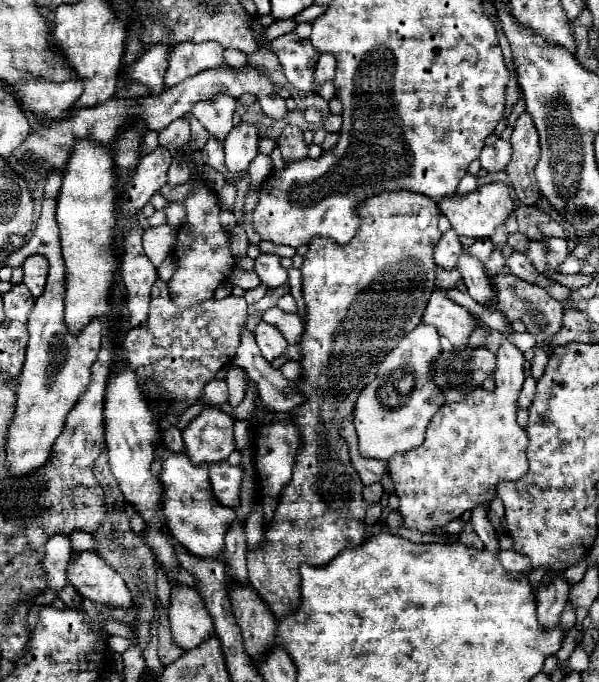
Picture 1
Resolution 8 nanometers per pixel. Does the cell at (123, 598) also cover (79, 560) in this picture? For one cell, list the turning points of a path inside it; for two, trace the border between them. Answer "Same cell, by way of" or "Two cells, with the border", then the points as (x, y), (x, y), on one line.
Same cell, by way of (105, 582)

